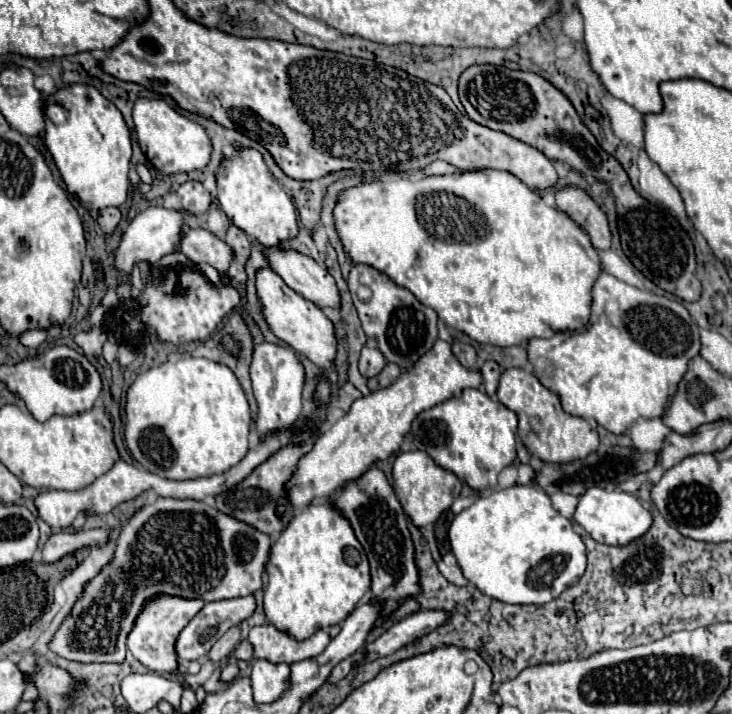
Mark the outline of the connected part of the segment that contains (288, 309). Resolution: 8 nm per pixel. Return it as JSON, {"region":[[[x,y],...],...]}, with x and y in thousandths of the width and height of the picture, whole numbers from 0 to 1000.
{"region":[[[369,375],[350,378],[350,415],[358,431],[358,443],[377,473],[388,476],[407,496],[415,496],[434,515],[454,513],[454,504],[459,499],[456,457],[432,426],[421,423],[418,417],[410,417],[410,412],[404,412],[396,401],[391,401],[388,392]]]}

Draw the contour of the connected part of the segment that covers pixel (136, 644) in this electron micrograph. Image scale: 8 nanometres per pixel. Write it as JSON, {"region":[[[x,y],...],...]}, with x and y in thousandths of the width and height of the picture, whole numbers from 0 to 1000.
{"region":[[[213,832],[202,838],[202,843],[197,843],[197,854],[186,863],[180,885],[175,888],[175,910],[208,941],[238,941],[240,888],[276,854],[279,846],[281,843],[273,843],[273,838],[240,838],[230,832]]]}

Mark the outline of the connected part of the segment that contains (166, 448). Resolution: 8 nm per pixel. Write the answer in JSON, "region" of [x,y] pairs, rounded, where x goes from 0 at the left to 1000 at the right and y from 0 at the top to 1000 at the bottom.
{"region":[[[254,499],[205,515],[172,552],[172,625],[202,661],[232,672],[303,664],[339,633],[342,571],[322,524],[298,507]]]}

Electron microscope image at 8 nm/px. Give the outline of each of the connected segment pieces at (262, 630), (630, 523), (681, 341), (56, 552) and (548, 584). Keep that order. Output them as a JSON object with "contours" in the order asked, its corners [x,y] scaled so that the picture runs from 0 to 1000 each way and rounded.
{"contours":[[[[372,874],[366,877],[347,877],[339,888],[339,899],[347,908],[347,924],[366,924],[372,930],[402,930],[418,922],[434,919],[451,899],[443,882],[434,882],[423,894],[404,899],[391,885],[377,882]]],[[[803,683],[795,695],[790,695],[790,709],[781,723],[814,759],[833,762],[833,765],[852,765],[863,759],[866,754],[877,751],[888,734],[891,734],[891,720],[885,711],[866,697],[858,689],[842,689],[842,686],[825,686],[825,683]]],[[[828,381],[820,384],[809,403],[809,443],[798,462],[758,465],[754,473],[727,473],[721,479],[730,527],[765,557],[770,577],[801,588],[809,585],[836,608],[855,608],[872,585],[907,585],[923,541],[940,521],[940,507],[954,496],[954,454],[929,423],[858,401]]],[[[137,739],[137,742],[120,742],[120,745],[77,745],[66,754],[66,759],[57,768],[57,784],[63,790],[79,787],[90,776],[98,776],[109,768],[123,768],[123,765],[139,765],[150,756],[150,742]]],[[[719,678],[719,681],[697,681],[697,683],[689,683],[689,686],[678,686],[672,689],[667,697],[653,697],[650,706],[645,706],[642,711],[631,714],[615,734],[615,742],[612,742],[612,754],[615,754],[615,765],[617,765],[617,773],[637,807],[637,812],[642,812],[658,832],[675,838],[675,840],[683,840],[683,843],[691,843],[691,846],[746,846],[757,838],[762,838],[773,824],[779,824],[781,818],[787,818],[792,812],[792,807],[798,804],[801,798],[801,765],[795,759],[795,754],[784,745],[781,739],[781,731],[776,725],[770,725],[762,714],[757,714],[751,697],[746,689],[730,683],[727,678]]]]}

